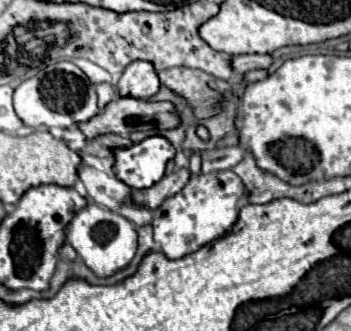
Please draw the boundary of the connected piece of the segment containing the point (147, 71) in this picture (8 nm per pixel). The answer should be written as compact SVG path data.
M133 61L121 81L119 81L119 93L121 95L129 95L129 97L137 97L137 99L149 99L153 97L161 87L159 75L153 67L151 61Z

